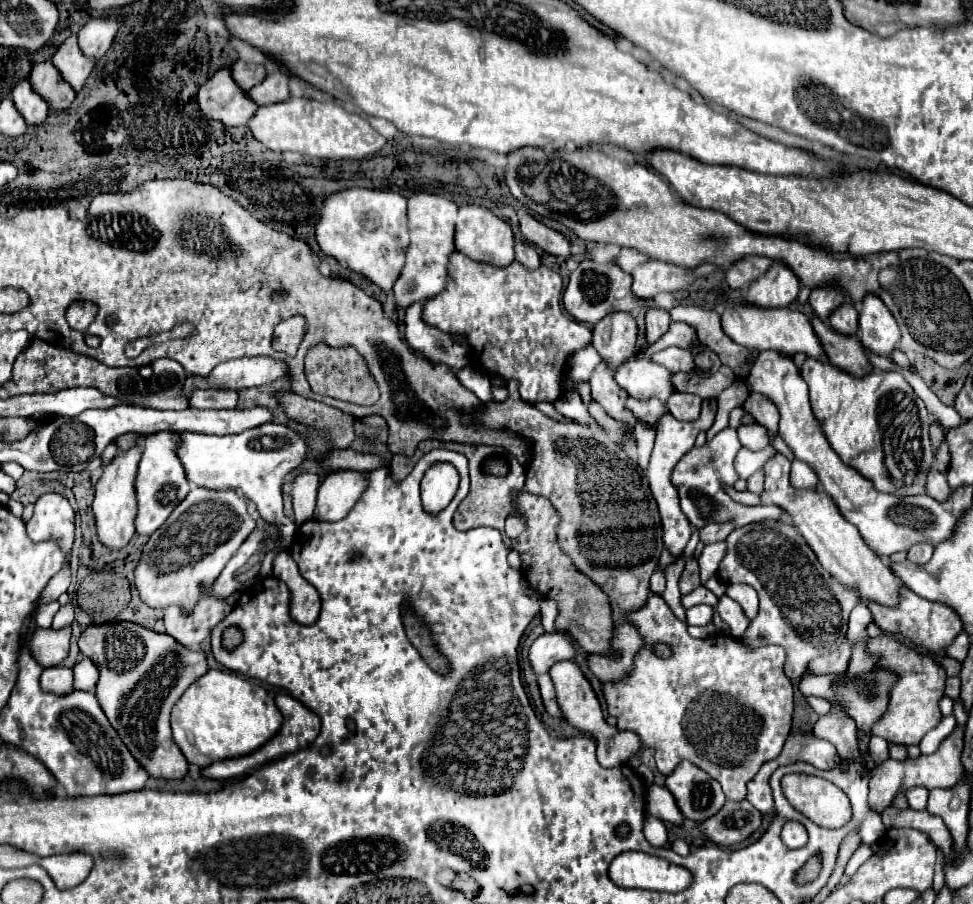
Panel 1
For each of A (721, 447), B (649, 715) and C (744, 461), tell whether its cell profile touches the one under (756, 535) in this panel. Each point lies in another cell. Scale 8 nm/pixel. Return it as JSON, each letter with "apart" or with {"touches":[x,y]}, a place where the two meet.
{"A":{"touches":[761,520]},"B":{"touches":[774,644]},"C":"apart"}

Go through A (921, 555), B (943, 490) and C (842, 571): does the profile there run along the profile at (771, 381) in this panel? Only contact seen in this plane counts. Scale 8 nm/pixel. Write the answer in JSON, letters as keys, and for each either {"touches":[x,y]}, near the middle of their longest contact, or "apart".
{"A":{"touches":[921,542]},"B":{"touches":[935,499]},"C":{"touches":[851,523]}}

